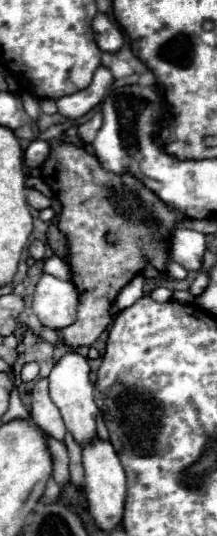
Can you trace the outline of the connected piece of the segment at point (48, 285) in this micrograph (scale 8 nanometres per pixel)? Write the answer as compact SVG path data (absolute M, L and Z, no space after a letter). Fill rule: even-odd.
M42 275L32 301L36 317L52 329L68 327L74 323L76 309L76 287L72 281L62 281L54 275Z

